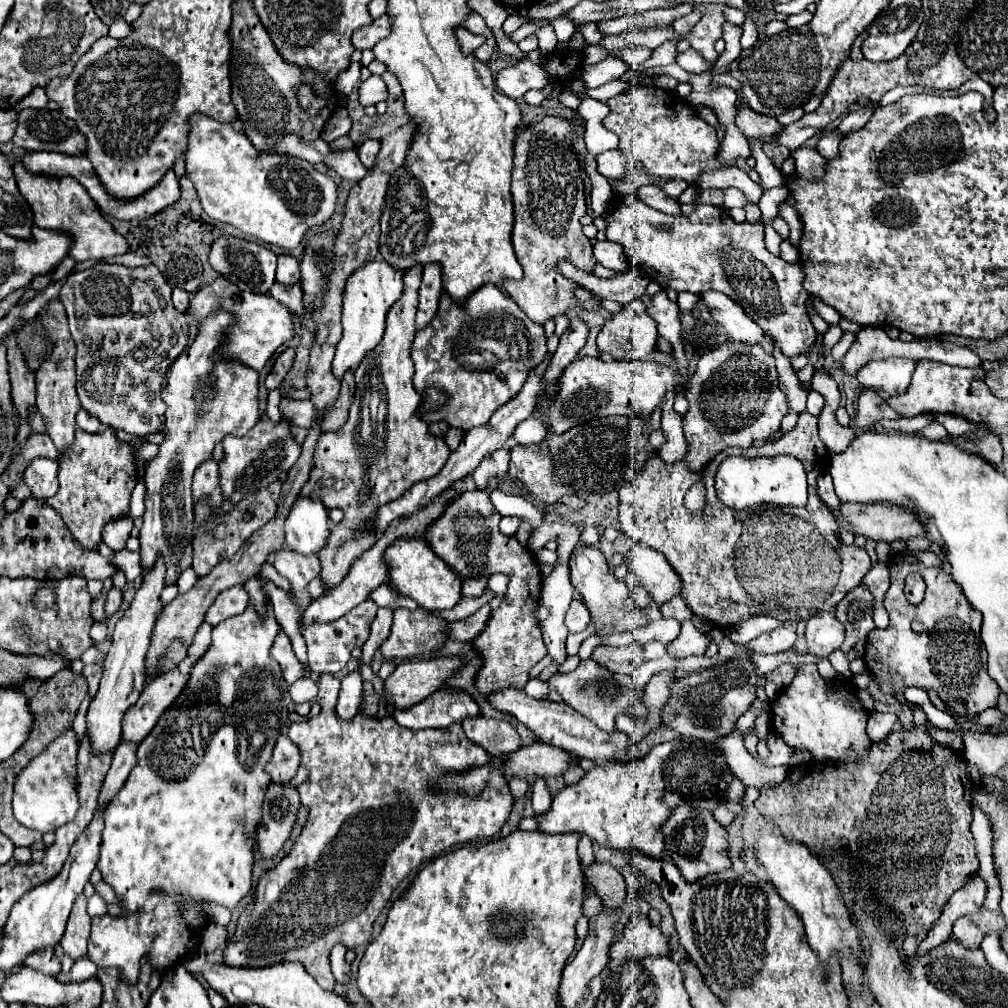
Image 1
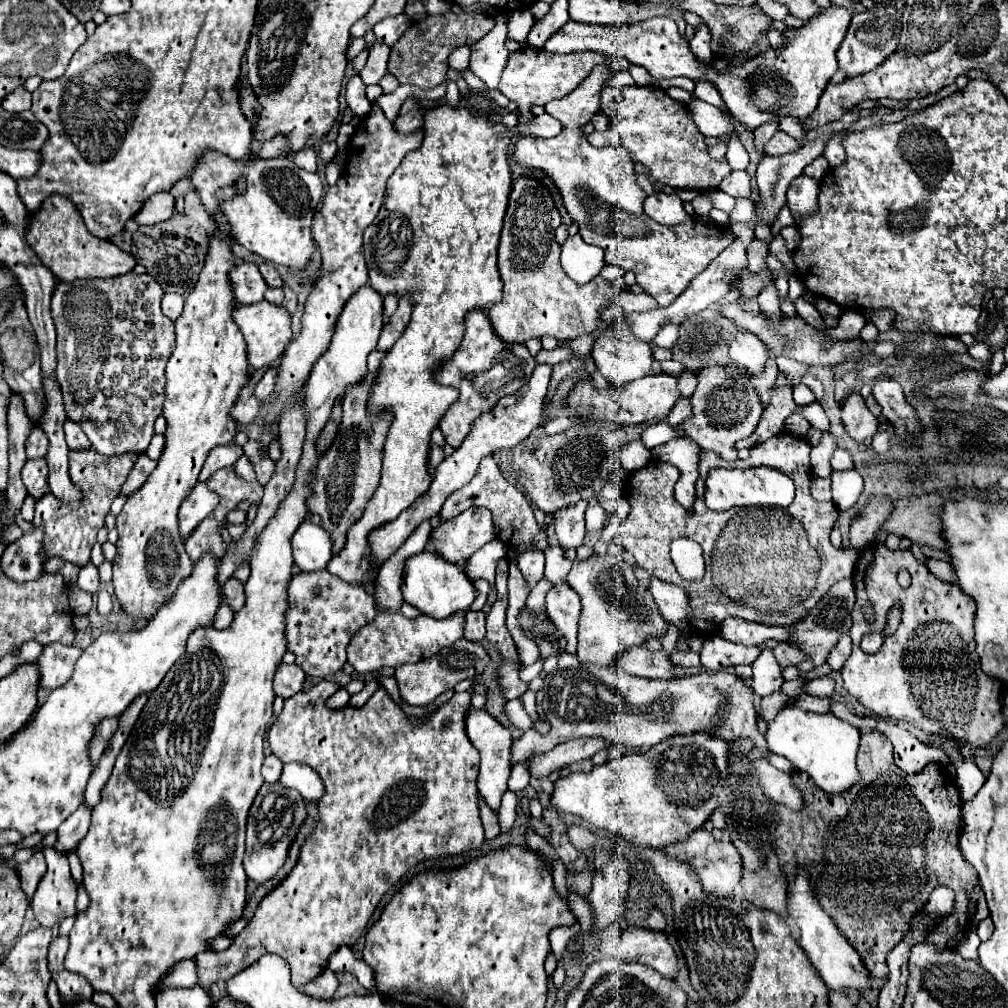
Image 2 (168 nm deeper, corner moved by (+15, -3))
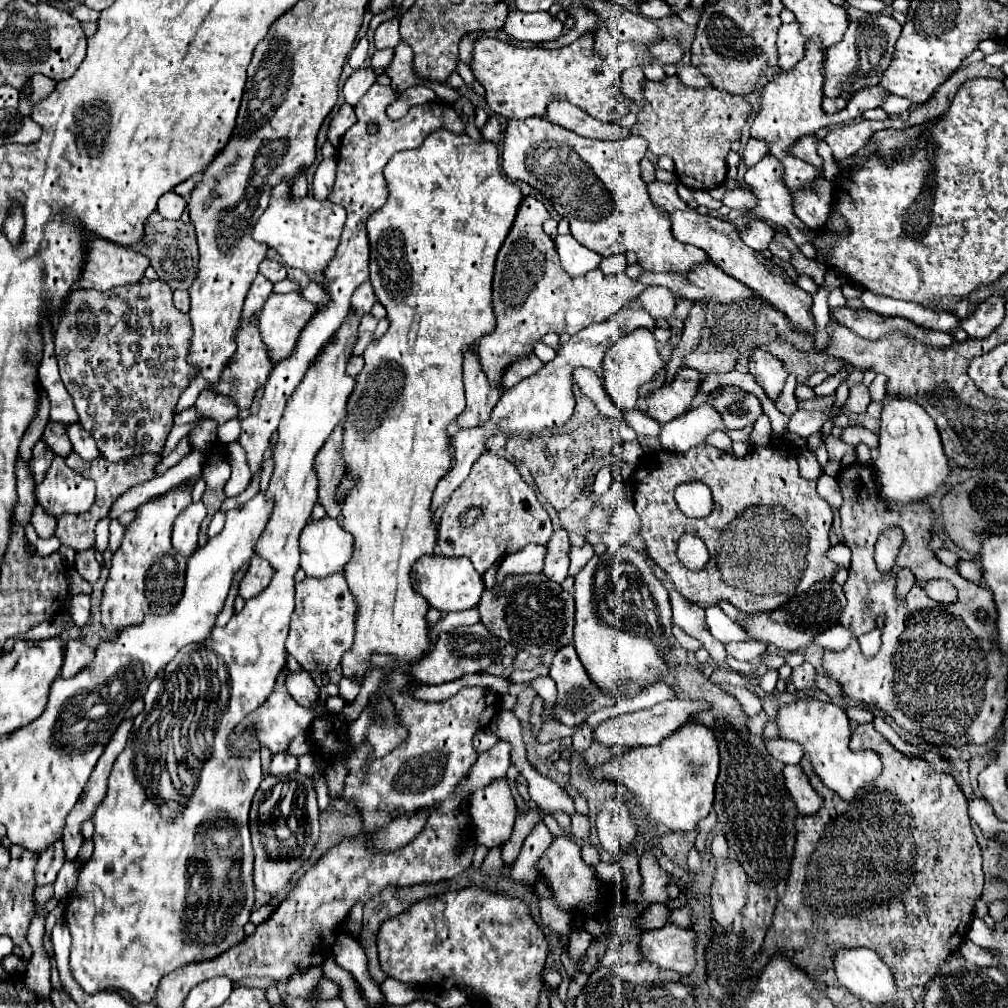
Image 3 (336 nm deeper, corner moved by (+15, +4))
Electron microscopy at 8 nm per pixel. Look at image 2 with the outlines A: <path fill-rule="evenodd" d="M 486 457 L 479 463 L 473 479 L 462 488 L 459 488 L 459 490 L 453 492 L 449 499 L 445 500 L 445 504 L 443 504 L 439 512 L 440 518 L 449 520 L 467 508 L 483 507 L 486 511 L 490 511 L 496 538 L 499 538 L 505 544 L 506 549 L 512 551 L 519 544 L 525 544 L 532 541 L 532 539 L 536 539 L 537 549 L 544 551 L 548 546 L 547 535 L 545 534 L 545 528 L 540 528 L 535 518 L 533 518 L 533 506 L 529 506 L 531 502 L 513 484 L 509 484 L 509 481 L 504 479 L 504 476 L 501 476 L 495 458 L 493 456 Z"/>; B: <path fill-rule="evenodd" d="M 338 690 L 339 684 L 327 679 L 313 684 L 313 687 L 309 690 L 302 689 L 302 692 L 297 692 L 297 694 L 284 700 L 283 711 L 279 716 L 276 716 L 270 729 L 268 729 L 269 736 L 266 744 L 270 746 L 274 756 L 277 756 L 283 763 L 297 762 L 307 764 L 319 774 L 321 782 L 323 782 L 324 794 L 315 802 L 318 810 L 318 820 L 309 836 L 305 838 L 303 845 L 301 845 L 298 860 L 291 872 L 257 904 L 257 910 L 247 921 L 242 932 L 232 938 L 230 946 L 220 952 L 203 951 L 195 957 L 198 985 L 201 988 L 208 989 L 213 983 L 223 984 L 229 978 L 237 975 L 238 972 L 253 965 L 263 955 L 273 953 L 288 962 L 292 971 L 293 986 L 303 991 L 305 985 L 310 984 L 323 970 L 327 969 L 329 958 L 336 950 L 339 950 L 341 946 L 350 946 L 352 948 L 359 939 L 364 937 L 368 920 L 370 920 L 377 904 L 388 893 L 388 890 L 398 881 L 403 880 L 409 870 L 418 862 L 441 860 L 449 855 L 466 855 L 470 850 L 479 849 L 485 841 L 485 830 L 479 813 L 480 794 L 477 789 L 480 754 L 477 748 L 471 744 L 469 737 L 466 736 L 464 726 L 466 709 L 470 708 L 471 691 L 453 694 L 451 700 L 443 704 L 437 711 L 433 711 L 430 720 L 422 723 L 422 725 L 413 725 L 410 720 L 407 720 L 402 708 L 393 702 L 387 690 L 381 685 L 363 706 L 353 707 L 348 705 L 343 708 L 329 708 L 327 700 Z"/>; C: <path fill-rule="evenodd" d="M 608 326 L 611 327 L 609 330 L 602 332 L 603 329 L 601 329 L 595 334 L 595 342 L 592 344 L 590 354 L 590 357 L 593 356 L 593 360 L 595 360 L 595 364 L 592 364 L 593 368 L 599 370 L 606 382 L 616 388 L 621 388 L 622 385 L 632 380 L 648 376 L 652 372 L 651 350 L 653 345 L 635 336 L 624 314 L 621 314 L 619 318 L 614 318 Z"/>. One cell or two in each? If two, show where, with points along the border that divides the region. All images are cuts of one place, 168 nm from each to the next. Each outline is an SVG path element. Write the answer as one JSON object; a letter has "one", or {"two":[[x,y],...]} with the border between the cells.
{"A":"one","B":"one","C":"one"}

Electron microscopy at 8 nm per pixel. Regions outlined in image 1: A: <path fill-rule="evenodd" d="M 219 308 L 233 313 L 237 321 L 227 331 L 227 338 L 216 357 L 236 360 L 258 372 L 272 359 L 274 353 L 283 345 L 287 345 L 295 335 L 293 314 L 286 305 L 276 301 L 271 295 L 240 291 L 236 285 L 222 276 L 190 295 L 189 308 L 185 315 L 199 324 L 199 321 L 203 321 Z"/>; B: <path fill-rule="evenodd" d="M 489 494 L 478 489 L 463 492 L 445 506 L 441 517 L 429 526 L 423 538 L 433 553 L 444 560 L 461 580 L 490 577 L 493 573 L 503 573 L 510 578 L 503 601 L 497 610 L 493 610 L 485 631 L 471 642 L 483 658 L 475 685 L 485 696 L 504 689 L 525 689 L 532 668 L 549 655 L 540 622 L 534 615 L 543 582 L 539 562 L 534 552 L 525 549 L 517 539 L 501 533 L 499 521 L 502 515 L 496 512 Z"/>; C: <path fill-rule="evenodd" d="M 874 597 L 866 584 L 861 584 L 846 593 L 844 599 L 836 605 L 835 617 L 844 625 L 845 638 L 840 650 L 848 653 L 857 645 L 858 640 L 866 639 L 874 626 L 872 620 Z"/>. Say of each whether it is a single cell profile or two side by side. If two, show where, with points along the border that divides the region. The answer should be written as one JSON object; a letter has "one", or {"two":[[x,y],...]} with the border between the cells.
{"A":"one","B":"one","C":"one"}

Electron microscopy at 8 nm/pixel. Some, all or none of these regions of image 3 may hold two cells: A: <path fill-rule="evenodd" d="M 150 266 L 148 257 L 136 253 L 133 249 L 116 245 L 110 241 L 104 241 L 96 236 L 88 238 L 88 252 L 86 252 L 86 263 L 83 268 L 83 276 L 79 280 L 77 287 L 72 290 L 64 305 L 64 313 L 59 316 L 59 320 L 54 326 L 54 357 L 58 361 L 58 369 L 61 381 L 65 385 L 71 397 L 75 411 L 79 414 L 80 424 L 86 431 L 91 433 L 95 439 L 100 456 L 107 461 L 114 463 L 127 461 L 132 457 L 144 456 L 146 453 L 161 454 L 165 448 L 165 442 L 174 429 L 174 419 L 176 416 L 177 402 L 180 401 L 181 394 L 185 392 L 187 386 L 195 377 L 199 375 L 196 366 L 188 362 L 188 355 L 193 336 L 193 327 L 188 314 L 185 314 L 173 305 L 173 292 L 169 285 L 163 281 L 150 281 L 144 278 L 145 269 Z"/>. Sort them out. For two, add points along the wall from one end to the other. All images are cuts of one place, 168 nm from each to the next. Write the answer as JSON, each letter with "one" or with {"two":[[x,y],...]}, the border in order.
{"A":{"two":[[143,277],[138,283],[120,285],[104,291],[77,287]]}}

